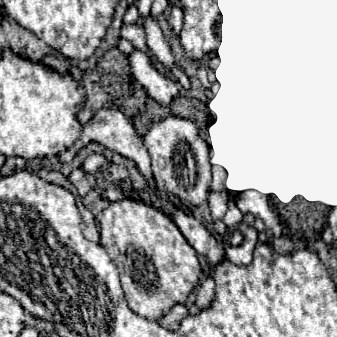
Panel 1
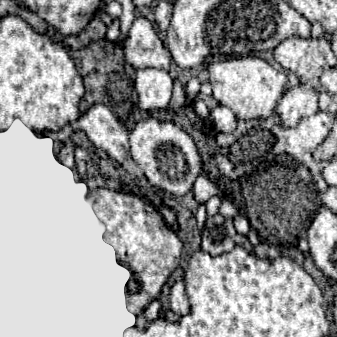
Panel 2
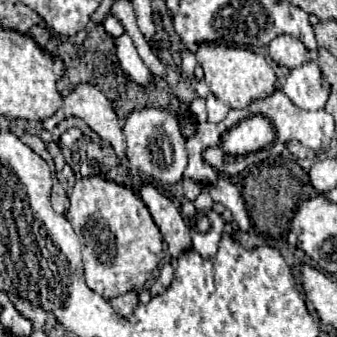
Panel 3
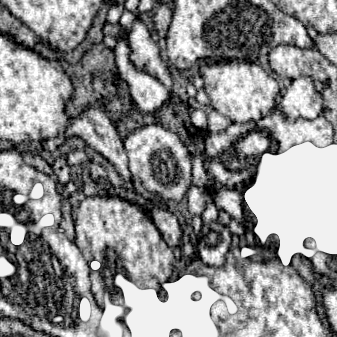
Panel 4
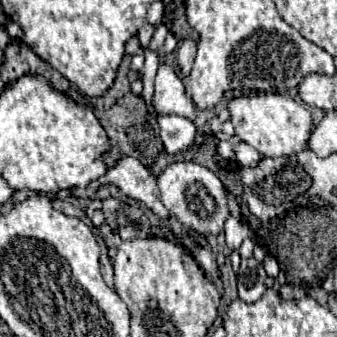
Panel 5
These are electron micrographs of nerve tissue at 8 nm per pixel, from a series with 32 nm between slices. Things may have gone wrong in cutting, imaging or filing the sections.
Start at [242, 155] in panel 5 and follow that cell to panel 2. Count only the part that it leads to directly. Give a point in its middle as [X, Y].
[221, 120]

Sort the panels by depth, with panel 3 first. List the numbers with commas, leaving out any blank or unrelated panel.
3, 1, 4, 5, 2

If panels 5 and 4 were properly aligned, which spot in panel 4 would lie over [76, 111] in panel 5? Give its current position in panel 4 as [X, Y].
[46, 63]

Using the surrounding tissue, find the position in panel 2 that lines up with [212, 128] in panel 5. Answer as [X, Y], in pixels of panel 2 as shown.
[191, 87]

